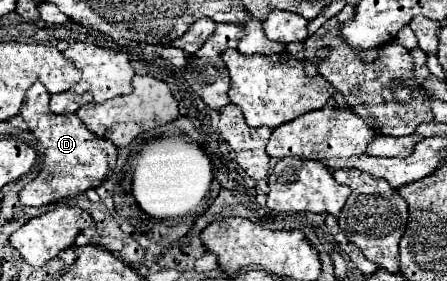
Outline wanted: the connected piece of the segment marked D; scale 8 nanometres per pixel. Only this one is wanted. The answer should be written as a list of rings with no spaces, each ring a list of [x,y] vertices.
[[[34,83],[26,91],[26,99],[20,111],[28,129],[40,141],[40,147],[44,147],[44,163],[40,173],[36,175],[36,179],[26,183],[18,193],[20,203],[30,207],[56,203],[60,199],[80,195],[86,189],[98,187],[110,173],[112,161],[116,161],[116,147],[112,141],[88,131],[88,127],[84,127],[84,123],[74,113],[54,115],[48,109],[48,101],[50,93],[42,87],[42,83]]]

